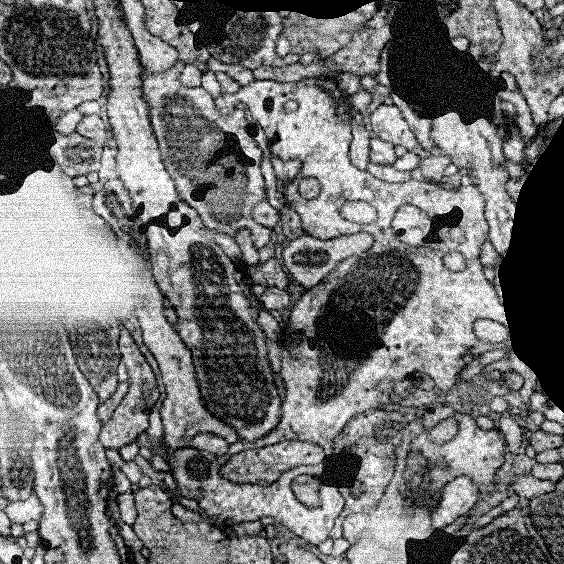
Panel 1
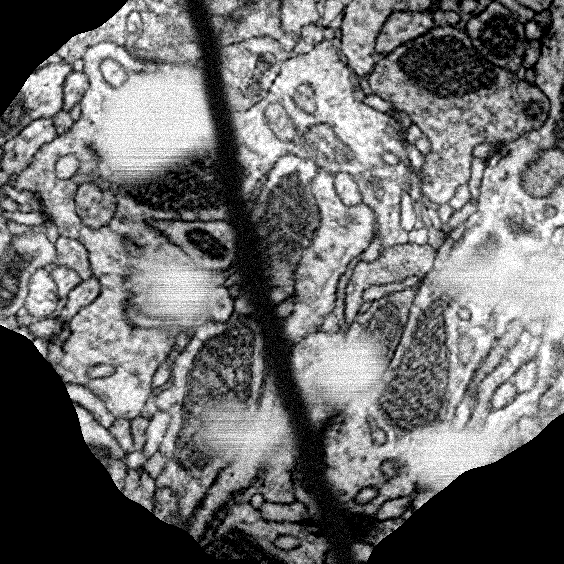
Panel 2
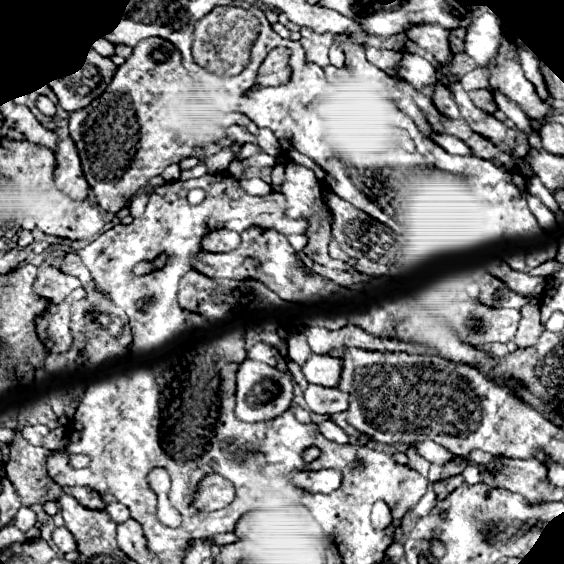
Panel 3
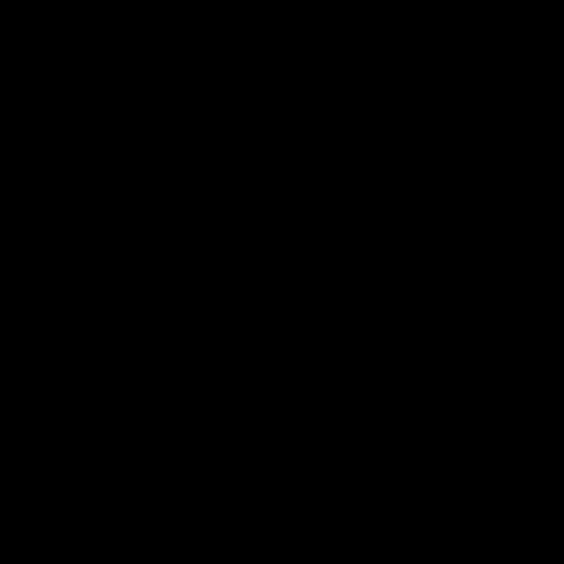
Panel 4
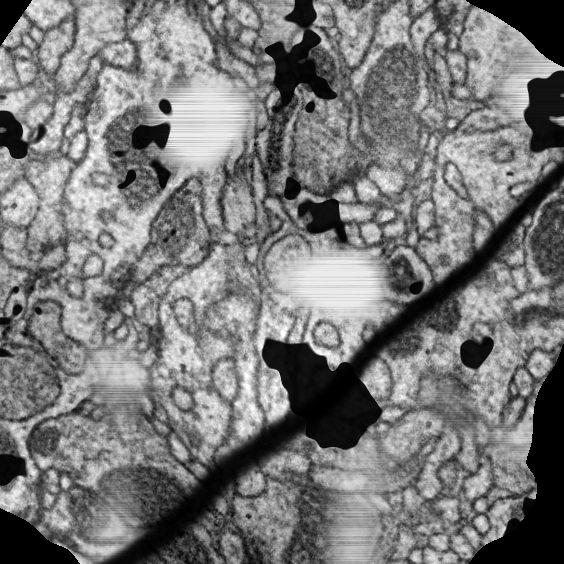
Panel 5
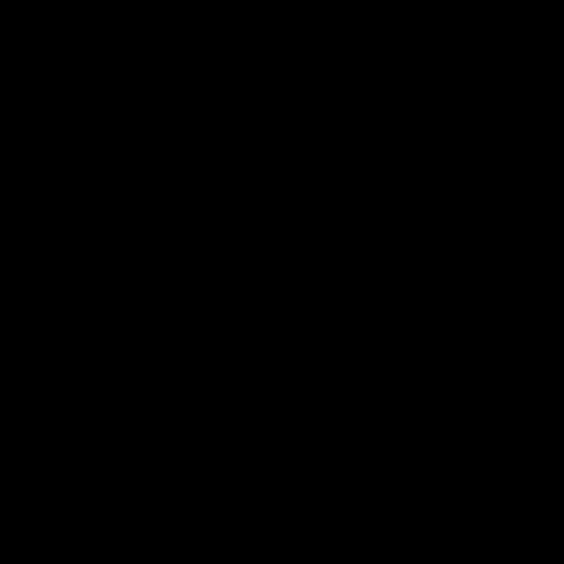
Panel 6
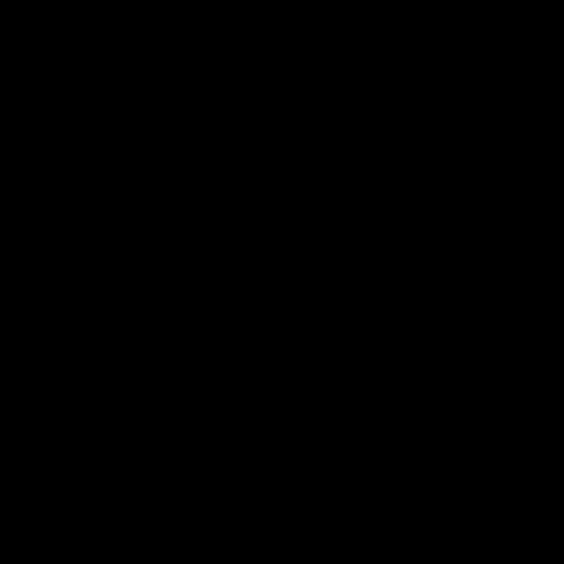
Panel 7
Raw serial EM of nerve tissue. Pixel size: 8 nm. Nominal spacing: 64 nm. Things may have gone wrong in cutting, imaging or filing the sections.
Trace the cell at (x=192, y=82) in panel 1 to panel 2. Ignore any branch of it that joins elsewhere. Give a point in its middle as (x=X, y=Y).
(x=154, y=467)

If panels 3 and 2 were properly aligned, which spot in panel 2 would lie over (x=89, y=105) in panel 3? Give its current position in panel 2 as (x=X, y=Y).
(x=472, y=45)

